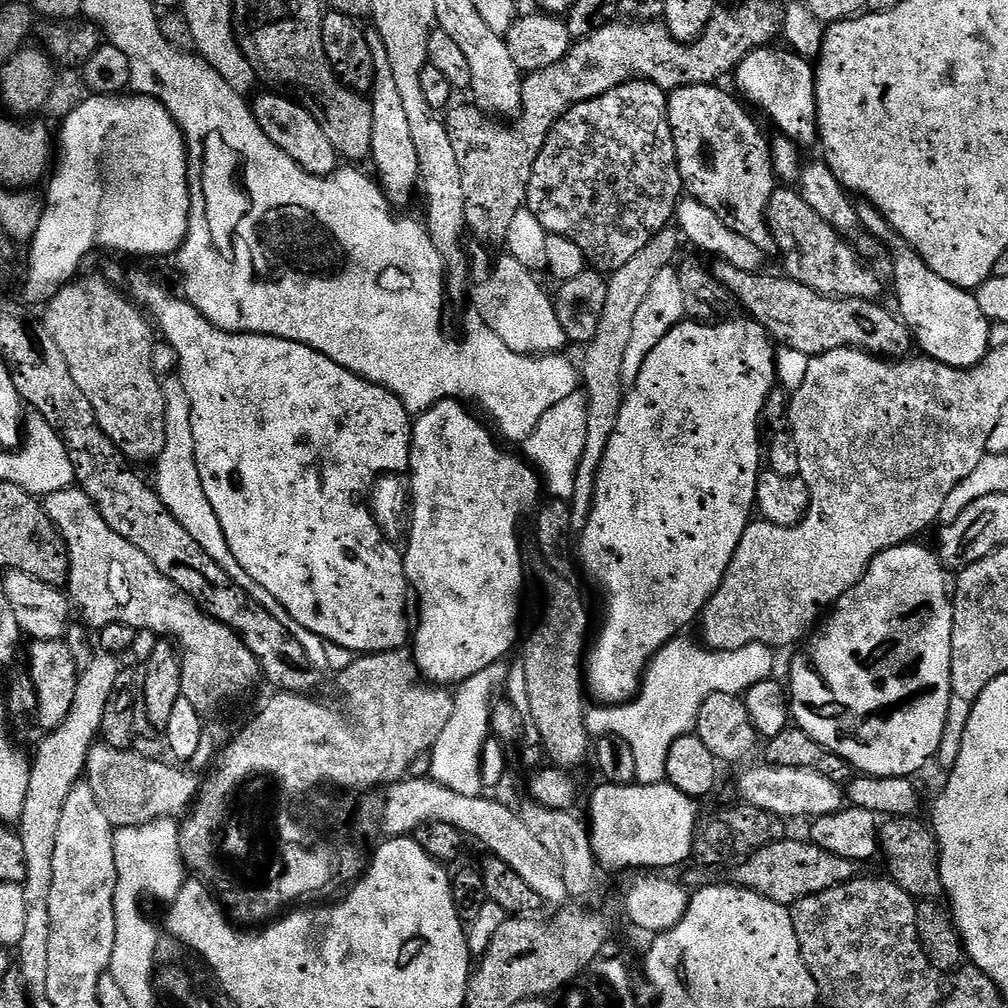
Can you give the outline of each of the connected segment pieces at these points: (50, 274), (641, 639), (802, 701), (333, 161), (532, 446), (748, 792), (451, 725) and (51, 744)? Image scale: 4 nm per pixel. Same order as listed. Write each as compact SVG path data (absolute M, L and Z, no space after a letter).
M117 94L114 96L89 95L89 100L84 100L64 120L64 125L58 132L58 167L51 177L52 185L48 188L48 204L43 205L40 214L40 225L33 234L30 247L32 253L28 256L28 264L32 269L28 272L28 296L29 301L37 300L40 306L47 305L48 301L56 297L67 284L77 279L76 271L80 263L91 254L95 248L109 248L112 252L125 252L128 256L168 256L179 253L185 240L190 235L188 227L192 224L192 192L188 189L188 150L184 132L176 119L168 112L166 105L155 100L153 96L142 96L139 94Z
M728 318L723 322L687 322L688 324L680 324L681 322L673 323L670 334L666 334L666 338L662 338L662 342L658 342L658 346L654 346L652 353L644 359L644 365L640 368L640 373L634 378L633 386L624 397L624 405L620 411L620 418L618 426L614 430L614 434L608 443L608 450L604 455L604 461L601 464L601 470L597 473L597 491L594 498L594 505L592 511L589 513L588 526L583 527L582 535L578 540L578 552L584 555L584 564L588 567L588 572L594 579L600 583L600 588L604 591L604 600L608 603L608 613L604 616L604 629L600 632L600 637L596 640L596 645L591 645L590 655L586 660L586 688L589 693L592 692L597 696L599 703L604 706L611 706L613 704L626 704L630 700L636 699L640 692L644 675L648 671L652 660L659 654L660 649L664 648L671 640L677 639L681 635L680 632L687 624L697 623L698 617L703 613L704 609L708 607L712 600L712 595L720 588L720 583L724 580L724 575L728 572L730 562L734 558L734 554L738 550L738 542L742 542L742 534L747 530L750 521L754 516L754 505L756 502L756 484L760 480L760 473L762 465L760 465L760 415L764 412L764 403L768 400L768 395L772 392L772 387L777 387L778 375L776 372L776 356L778 353L777 345L774 343L773 337L769 335L757 320L751 318L743 318L744 320L736 320L737 318Z
M909 542L907 544L899 544L893 548L886 549L885 552L879 552L876 555L871 564L868 565L867 570L864 572L864 576L860 581L857 582L852 589L850 589L846 594L842 594L842 598L834 606L834 611L832 617L829 615L827 617L826 623L819 629L820 633L817 631L815 635L807 641L808 653L805 656L800 656L792 664L792 682L790 681L790 695L791 695L791 715L794 717L795 723L803 730L806 734L810 734L810 738L814 738L823 748L829 748L834 754L838 754L844 759L847 764L851 764L853 769L857 773L866 776L902 776L902 777L915 777L915 772L920 772L932 759L936 756L936 751L944 744L944 731L948 728L948 715L952 712L952 700L954 701L954 693L952 690L952 631L954 630L954 614L956 613L954 607L954 592L950 587L950 580L948 584L948 576L950 576L949 569L944 567L944 563L940 560L939 555L935 551L932 552L927 548L926 545L920 544L921 542Z
M268 92L256 101L251 101L250 107L256 115L258 126L290 159L298 162L298 166L302 166L307 172L313 172L315 176L332 175L342 164L342 157L334 142L326 138L326 130L322 130L314 114L310 114L310 110L306 110L303 103L284 96L275 96L274 93Z
M583 388L558 402L539 420L538 426L523 441L523 455L543 474L545 487L555 499L571 501L577 492L577 472L585 453L589 434L589 396Z
M752 768L740 780L740 790L747 803L785 818L791 816L832 816L846 804L846 792L837 781L816 771L815 768Z
M501 662L474 674L474 678L466 678L463 684L455 689L454 714L450 722L446 722L446 730L432 747L430 759L432 761L431 779L442 786L454 790L458 794L478 796L485 791L481 760L484 744L490 739L492 732L492 712L494 699L492 695L499 690L500 684L508 680L507 663Z
M102 654L80 675L74 706L66 722L51 729L40 744L32 766L30 790L26 796L24 818L18 828L20 841L24 843L24 853L28 859L28 918L26 933L18 946L21 973L29 991L43 991L49 980L50 938L52 923L48 913L48 897L52 895L52 859L56 850L56 839L60 833L62 812L66 810L66 798L70 790L81 783L88 766L88 756L94 750L92 744L100 736L100 727L106 718L107 707L116 695L116 683L122 671L121 657L116 654Z

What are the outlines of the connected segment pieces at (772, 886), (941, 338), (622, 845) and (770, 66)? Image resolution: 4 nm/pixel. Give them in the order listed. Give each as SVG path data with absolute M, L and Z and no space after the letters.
M785 838L747 856L731 869L731 883L750 888L770 898L776 904L795 906L802 898L822 894L839 884L855 880L858 875L857 861L838 858L830 850L822 850L814 842Z
M862 200L855 207L861 227L878 238L892 254L894 282L898 292L898 314L914 332L919 349L942 364L955 368L972 368L988 356L992 349L991 321L982 313L975 293L954 286L934 270L910 242L895 230L892 223L868 201Z
M669 782L659 784L610 784L601 783L590 800L590 818L588 817L591 848L596 855L597 864L605 871L626 870L664 870L686 861L694 852L695 836L698 832L697 801Z
M777 46L756 48L736 68L739 90L780 128L781 135L806 148L819 141L815 69L809 59Z

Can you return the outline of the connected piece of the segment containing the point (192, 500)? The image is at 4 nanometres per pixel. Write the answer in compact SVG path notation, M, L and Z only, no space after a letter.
M173 411L171 413L168 451L160 457L158 467L160 469L156 472L156 480L154 479L154 491L162 498L164 505L172 511L174 518L178 518L178 522L182 526L186 526L186 530L196 539L198 546L202 546L202 550L206 550L206 554L210 554L210 558L214 558L223 566L224 571L232 577L233 581L243 581L246 573L230 550L222 522L206 494L204 483L200 477L200 462L196 458L191 411Z

